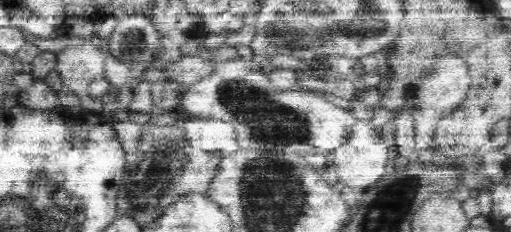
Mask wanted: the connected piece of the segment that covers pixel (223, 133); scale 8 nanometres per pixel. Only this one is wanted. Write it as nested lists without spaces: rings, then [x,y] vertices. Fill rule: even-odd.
[[[192,117],[183,122],[182,133],[191,148],[222,159],[240,149],[236,128],[228,121]]]

